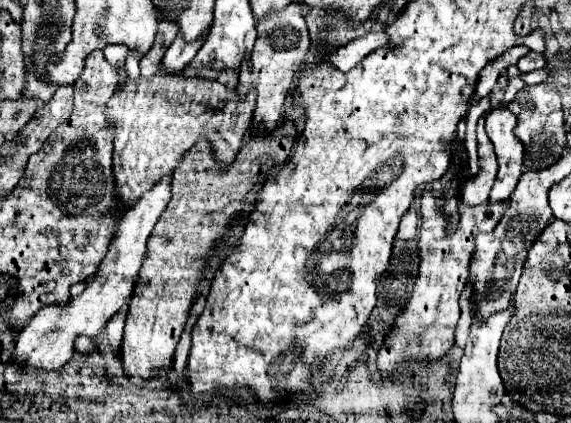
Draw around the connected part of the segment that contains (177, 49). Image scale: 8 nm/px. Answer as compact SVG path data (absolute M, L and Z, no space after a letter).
M181 36L175 38L175 42L169 46L169 50L165 52L163 56L163 62L161 66L169 72L179 72L183 70L183 66L189 64L189 60L195 58L195 54L199 52L199 48L203 46L203 38L201 40L195 40L193 44L185 44L185 40Z

